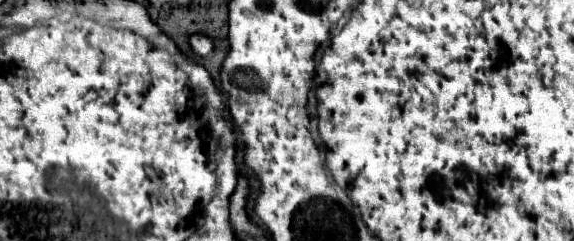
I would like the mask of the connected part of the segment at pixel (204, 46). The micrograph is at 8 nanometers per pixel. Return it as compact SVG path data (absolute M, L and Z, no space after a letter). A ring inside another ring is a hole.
M192 35L190 37L190 45L192 45L194 53L200 55L200 57L206 57L214 49L214 43L206 35Z

